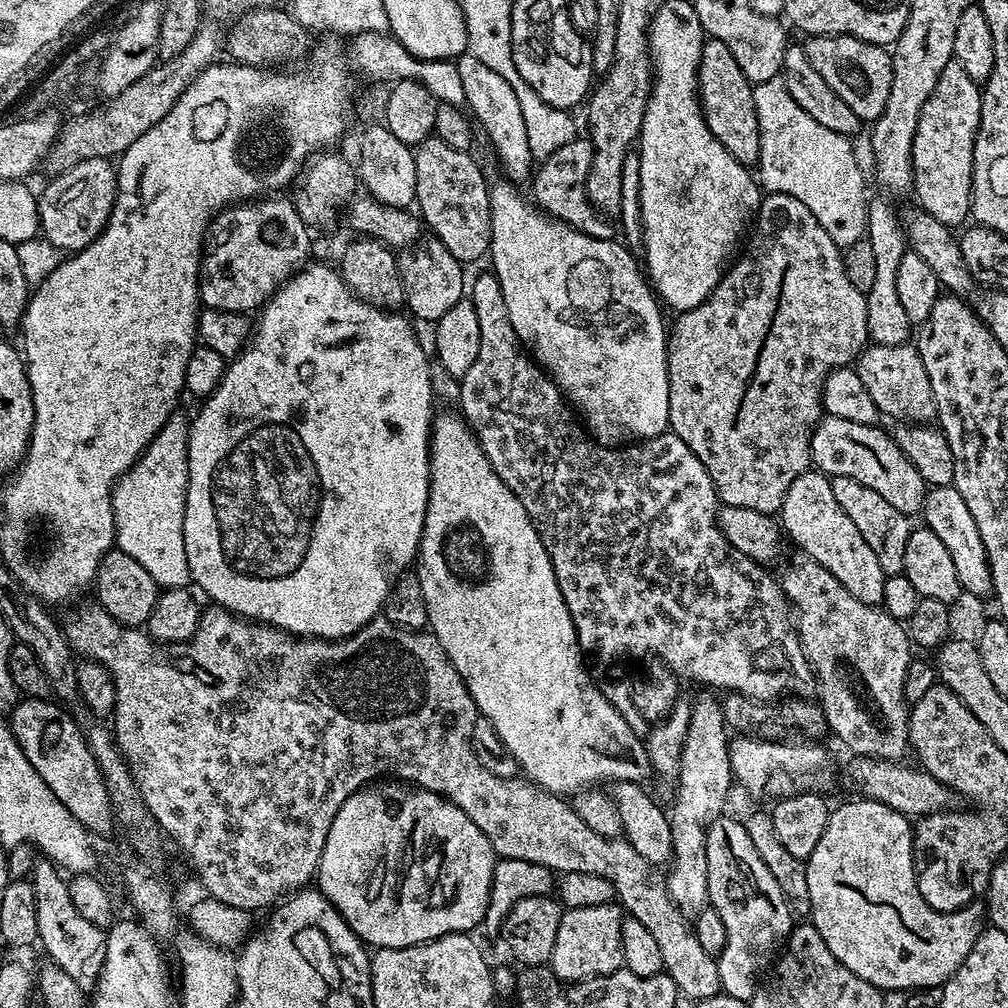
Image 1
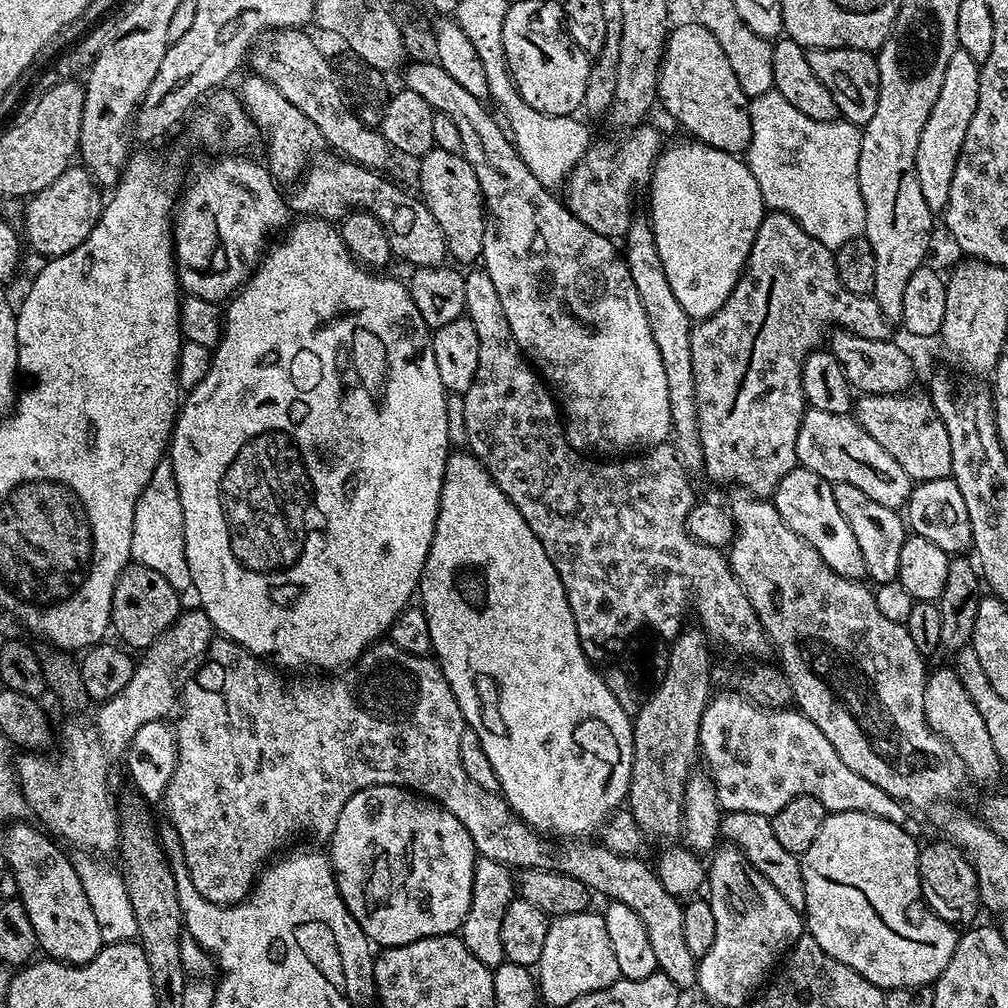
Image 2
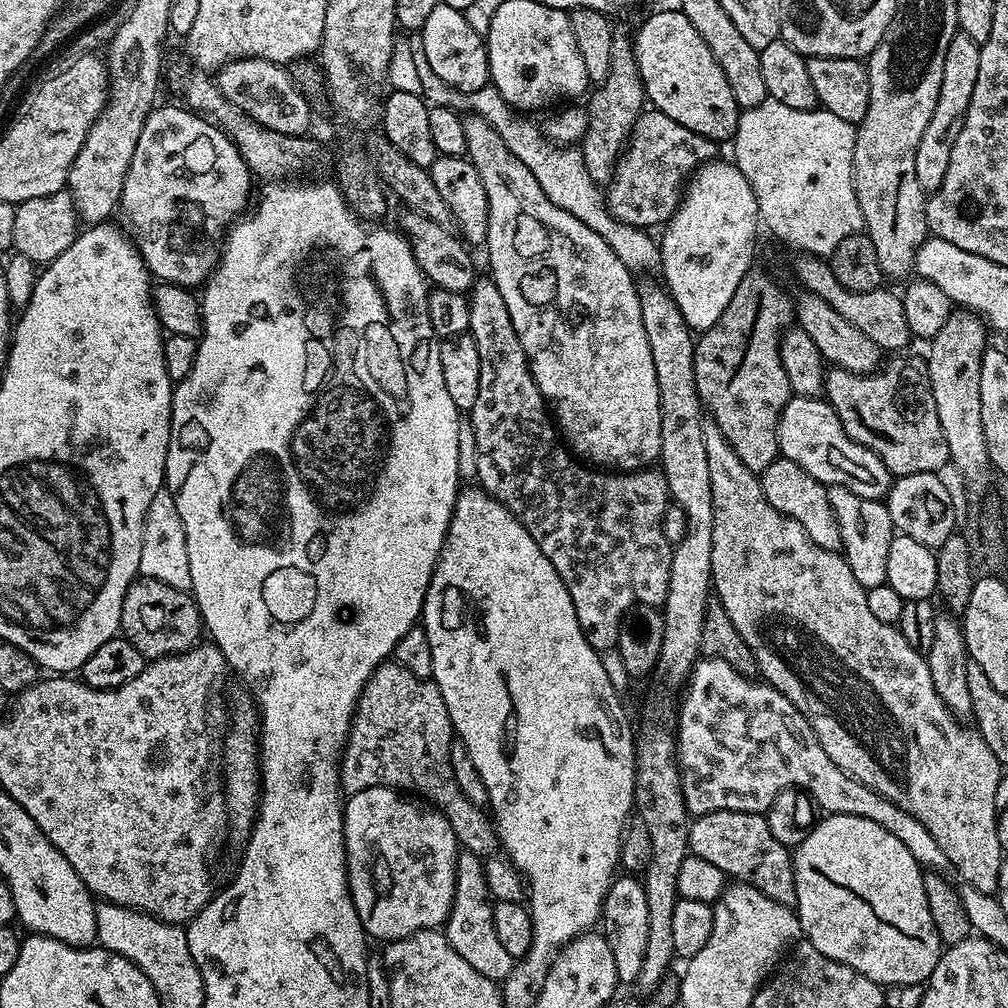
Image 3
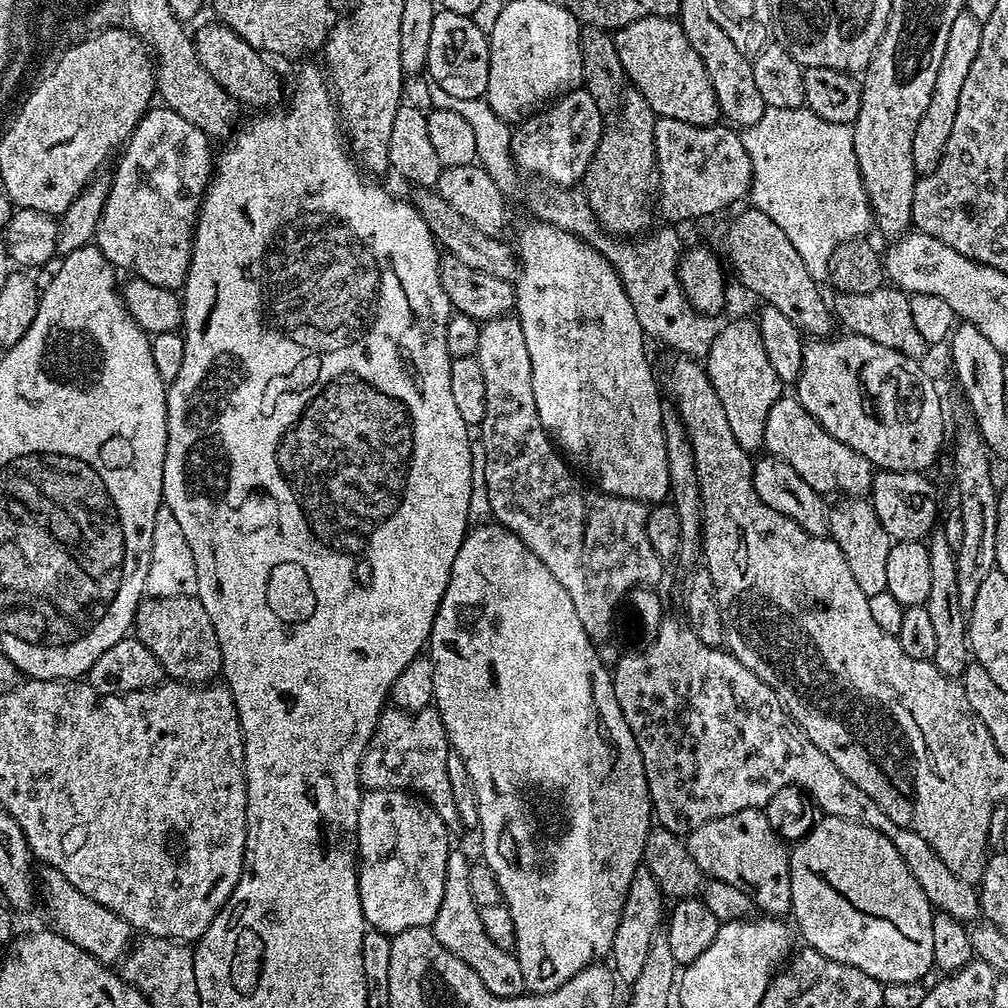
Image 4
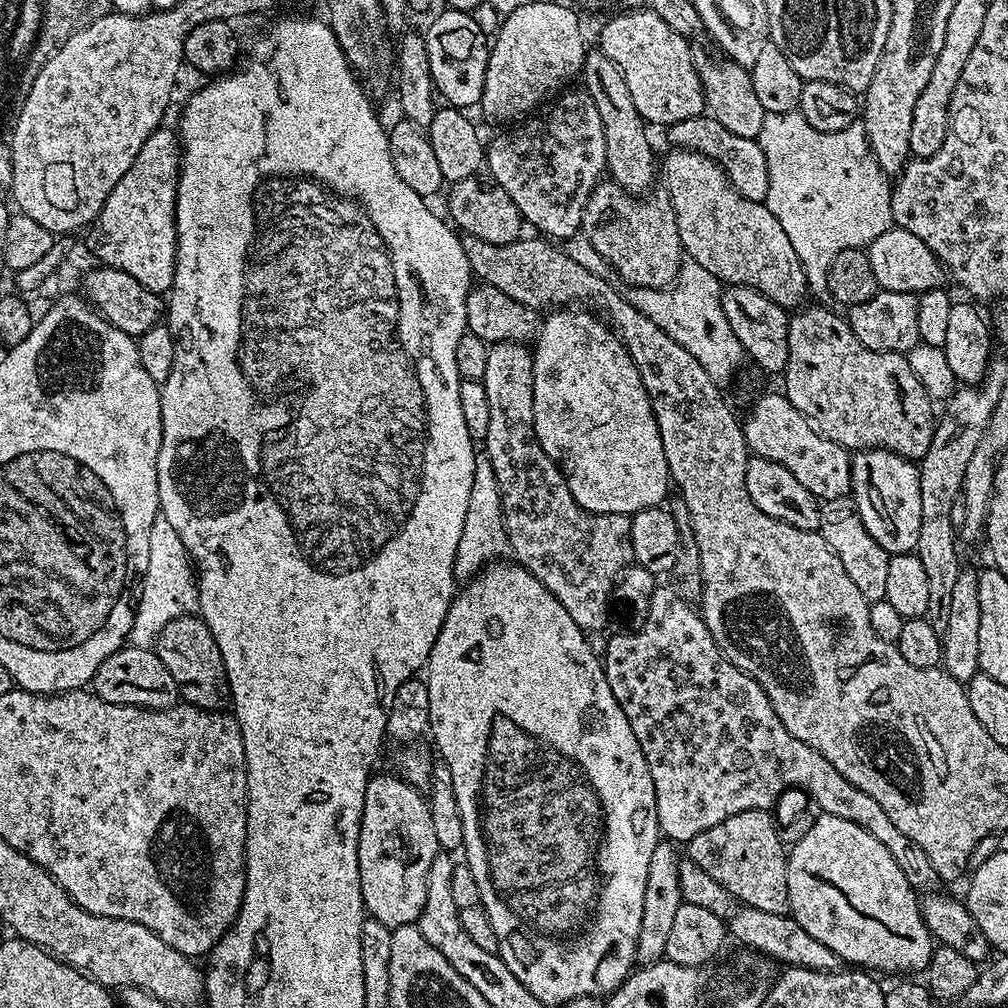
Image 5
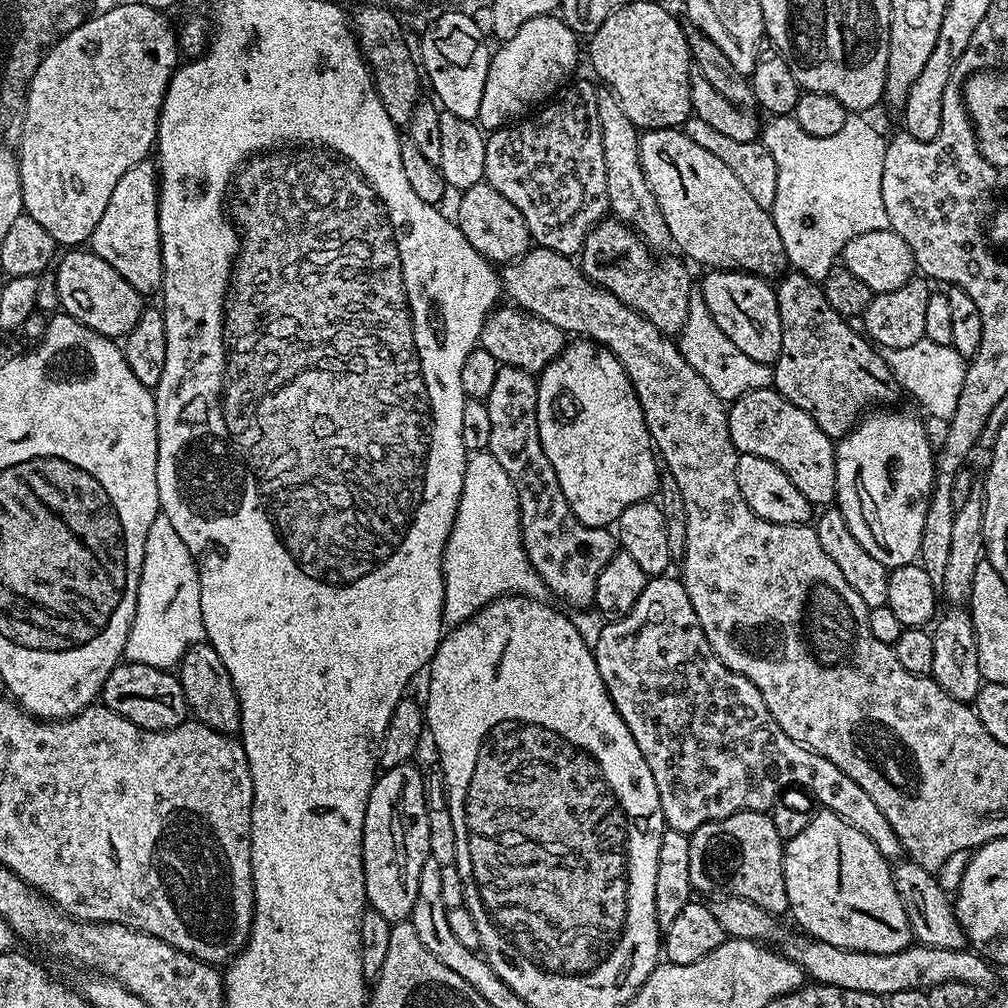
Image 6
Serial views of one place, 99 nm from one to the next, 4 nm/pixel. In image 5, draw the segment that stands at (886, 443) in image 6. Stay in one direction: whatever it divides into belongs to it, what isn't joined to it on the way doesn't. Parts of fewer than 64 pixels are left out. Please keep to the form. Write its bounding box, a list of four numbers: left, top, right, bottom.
[852,448,922,554]

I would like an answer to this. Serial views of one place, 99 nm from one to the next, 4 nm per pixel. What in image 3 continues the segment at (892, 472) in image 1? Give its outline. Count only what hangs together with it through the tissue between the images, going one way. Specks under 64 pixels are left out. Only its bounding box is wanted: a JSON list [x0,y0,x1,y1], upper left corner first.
[776,395,894,500]

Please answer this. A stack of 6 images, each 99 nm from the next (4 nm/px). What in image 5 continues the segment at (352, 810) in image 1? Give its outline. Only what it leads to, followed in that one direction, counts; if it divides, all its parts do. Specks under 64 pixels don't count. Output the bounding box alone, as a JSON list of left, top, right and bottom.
[358,775,441,929]

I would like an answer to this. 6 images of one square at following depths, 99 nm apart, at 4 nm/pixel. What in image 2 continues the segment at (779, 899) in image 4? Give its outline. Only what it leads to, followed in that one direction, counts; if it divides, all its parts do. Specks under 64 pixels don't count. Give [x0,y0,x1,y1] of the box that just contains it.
[720,812,806,913]

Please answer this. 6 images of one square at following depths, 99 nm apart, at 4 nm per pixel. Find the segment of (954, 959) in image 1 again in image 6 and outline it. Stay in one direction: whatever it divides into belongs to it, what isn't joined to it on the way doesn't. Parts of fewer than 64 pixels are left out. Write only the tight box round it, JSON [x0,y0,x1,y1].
[784,810,913,954]

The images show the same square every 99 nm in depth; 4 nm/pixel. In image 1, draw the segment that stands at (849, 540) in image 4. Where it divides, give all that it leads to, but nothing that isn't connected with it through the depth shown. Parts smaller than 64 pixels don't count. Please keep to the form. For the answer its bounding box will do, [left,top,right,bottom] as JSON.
[831,477,913,577]

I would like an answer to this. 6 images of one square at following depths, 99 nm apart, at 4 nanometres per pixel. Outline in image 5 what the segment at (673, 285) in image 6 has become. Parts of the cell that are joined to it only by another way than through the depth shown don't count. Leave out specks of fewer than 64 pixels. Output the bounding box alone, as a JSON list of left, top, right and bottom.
[582,178,685,288]

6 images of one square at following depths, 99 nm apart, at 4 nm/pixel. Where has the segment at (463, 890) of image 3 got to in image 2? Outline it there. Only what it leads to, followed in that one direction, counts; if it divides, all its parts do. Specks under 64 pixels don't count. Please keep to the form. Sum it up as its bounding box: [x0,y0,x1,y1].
[458,856,517,970]

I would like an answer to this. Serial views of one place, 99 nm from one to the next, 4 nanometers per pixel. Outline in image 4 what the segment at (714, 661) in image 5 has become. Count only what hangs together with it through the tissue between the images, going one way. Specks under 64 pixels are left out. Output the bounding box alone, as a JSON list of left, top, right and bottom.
[611,618,981,922]

